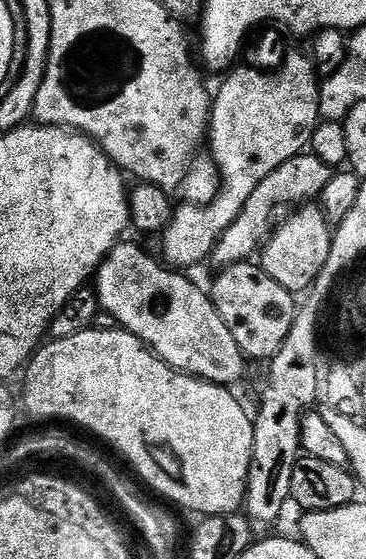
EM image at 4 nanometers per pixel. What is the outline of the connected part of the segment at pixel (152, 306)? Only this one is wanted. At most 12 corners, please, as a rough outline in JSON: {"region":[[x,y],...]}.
{"region":[[119,241],[99,308],[169,367],[234,385],[248,360],[213,298]]}

